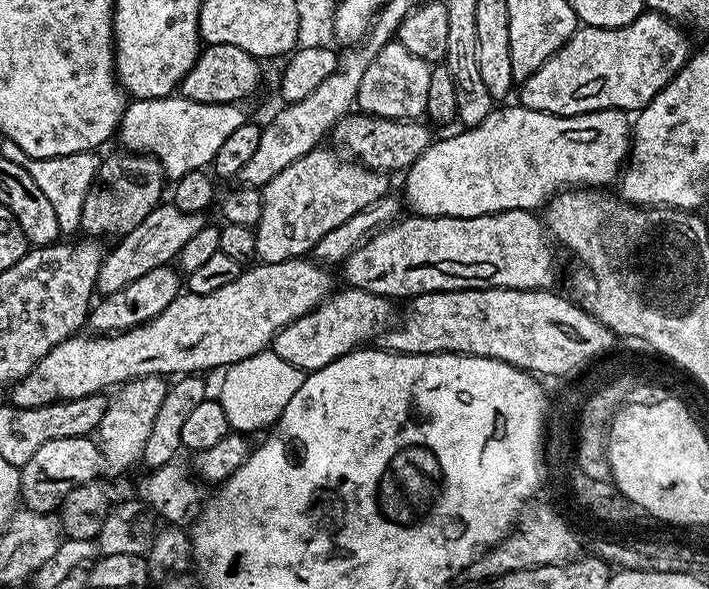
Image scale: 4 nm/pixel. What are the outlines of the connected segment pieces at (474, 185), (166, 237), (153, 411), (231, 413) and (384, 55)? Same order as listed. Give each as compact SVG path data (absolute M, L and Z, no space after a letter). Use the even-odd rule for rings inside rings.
M523 106L516 108L493 107L490 114L486 114L486 119L478 122L478 126L464 128L456 132L453 136L448 136L445 140L433 139L427 150L421 154L403 173L404 176L404 196L402 200L405 205L412 207L411 211L417 216L453 216L454 218L478 218L486 214L495 212L505 212L506 210L540 210L547 205L548 201L561 190L572 190L577 186L608 186L608 183L615 181L619 177L630 151L630 120L627 115L618 110L598 110L597 112L587 112L577 116L555 116L549 112L539 112L530 110Z
M161 202L157 204L134 230L130 230L124 236L115 241L116 244L111 249L107 249L104 261L100 264L98 278L96 279L96 292L100 296L109 296L122 286L142 278L142 274L147 274L149 270L158 270L158 266L169 266L179 257L182 246L198 234L206 223L205 217L199 212L187 212L178 210L171 202Z
M143 376L137 380L127 380L119 385L118 391L109 399L108 409L102 414L98 429L98 443L102 464L112 472L124 472L131 464L140 464L146 442L150 438L150 429L154 418L162 407L162 398L166 398L169 381L162 376Z
M265 350L242 362L234 362L223 369L220 380L218 399L222 410L226 410L226 422L229 429L241 434L263 433L271 429L276 419L282 414L286 402L298 394L306 373L290 362L282 362L278 354ZM264 428L264 429L263 429Z
M399 42L382 46L370 66L366 66L366 74L362 74L355 107L365 116L387 120L420 120L426 113L426 93L430 87L431 73L432 68L425 60L410 54L410 50Z

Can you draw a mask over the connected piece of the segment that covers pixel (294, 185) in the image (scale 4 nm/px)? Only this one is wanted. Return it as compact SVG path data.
M324 147L313 148L311 152L307 152L302 158L286 166L286 170L282 170L269 184L263 185L260 193L262 218L254 229L256 254L263 263L273 264L307 257L314 245L326 233L334 230L334 226L346 222L346 218L354 218L358 210L366 210L366 206L374 206L374 202L389 195L389 177L385 173L378 172L374 168L365 168L363 164L351 158L345 158L339 151Z

